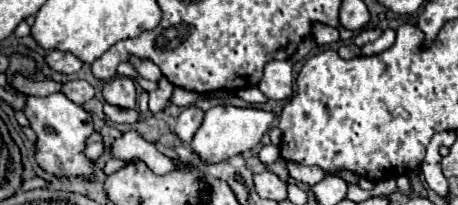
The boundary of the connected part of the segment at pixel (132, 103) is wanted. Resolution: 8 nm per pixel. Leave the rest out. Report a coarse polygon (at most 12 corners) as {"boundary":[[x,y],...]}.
{"boundary":[[130,77],[104,83],[104,101],[136,107],[136,87]]}

